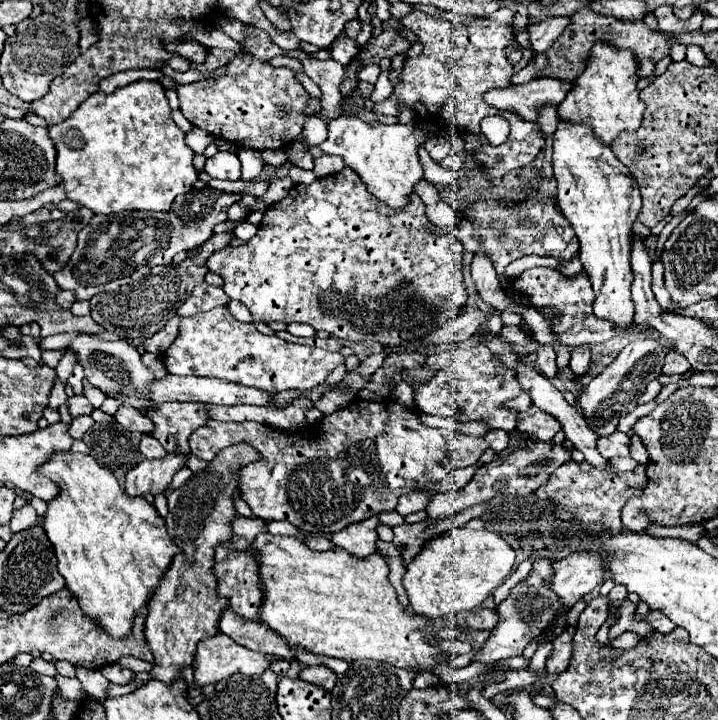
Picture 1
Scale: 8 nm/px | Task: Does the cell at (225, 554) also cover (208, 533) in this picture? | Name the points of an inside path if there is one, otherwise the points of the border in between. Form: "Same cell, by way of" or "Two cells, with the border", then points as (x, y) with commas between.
Two cells, with the border (227, 608), (227, 600), (218, 597), (217, 579), (212, 569), (214, 566), (214, 553), (216, 545), (229, 541), (232, 538), (231, 522), (237, 514)

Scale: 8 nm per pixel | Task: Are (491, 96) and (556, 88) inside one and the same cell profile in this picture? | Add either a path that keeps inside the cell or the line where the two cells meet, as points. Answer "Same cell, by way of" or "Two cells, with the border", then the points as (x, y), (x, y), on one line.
Same cell, by way of (513, 100)

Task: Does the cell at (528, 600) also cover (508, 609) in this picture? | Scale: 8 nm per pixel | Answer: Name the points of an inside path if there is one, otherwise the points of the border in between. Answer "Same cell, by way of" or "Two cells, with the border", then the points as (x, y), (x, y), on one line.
Same cell, by way of (519, 608)

